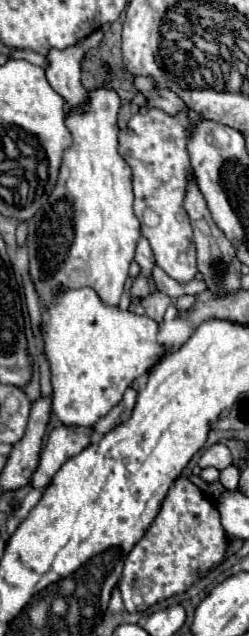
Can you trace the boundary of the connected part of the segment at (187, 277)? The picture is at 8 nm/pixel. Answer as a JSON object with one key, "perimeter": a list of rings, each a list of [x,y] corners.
{"perimeter":[[[141,109],[119,133],[119,153],[133,169],[135,215],[141,221],[141,233],[149,241],[157,265],[177,283],[189,283],[197,273],[193,251],[193,229],[183,209],[187,175],[193,173],[187,155],[187,123],[201,119],[195,111],[171,117],[161,109]]]}

